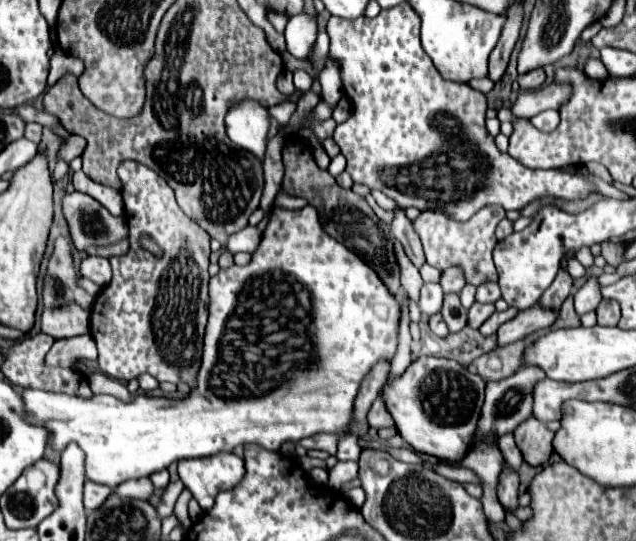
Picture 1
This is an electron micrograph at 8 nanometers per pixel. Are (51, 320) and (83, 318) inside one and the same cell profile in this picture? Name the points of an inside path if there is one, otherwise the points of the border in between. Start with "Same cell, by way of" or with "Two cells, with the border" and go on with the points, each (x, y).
Same cell, by way of (59, 317)

